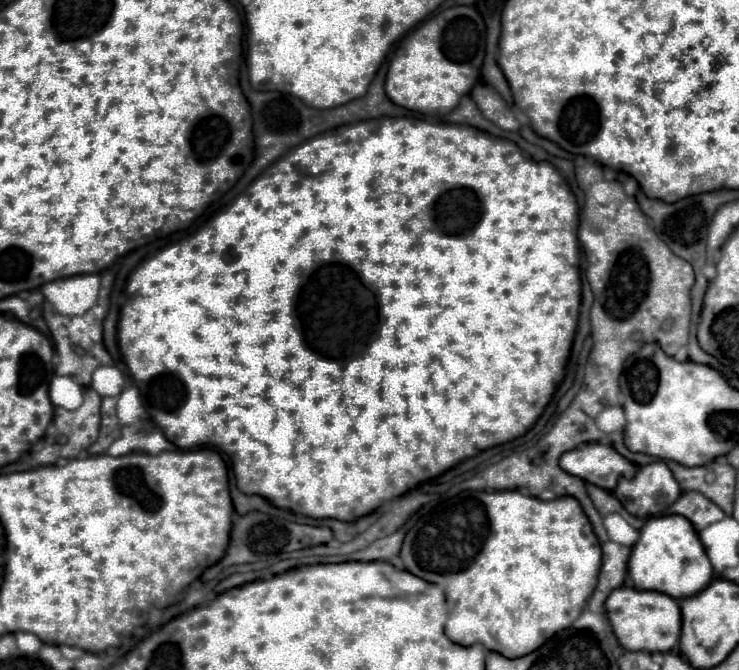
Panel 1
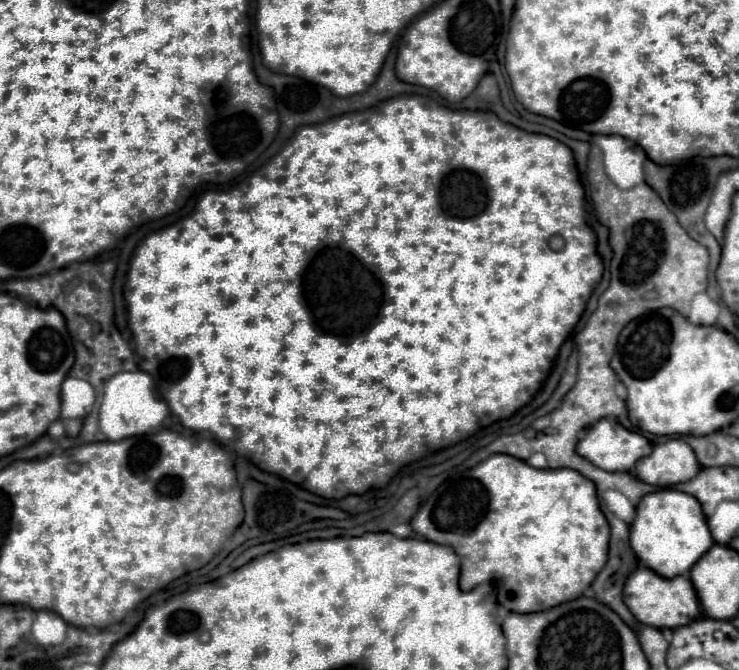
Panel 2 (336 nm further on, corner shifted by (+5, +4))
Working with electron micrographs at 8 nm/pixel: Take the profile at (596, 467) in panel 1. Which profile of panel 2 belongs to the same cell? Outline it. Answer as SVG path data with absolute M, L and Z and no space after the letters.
M606 418L606 420L596 422L586 432L586 436L576 446L576 452L578 452L578 456L590 460L594 466L598 466L598 468L602 468L606 472L632 472L634 464L640 458L644 458L644 456L648 456L652 452L652 444L642 434L630 432L630 430L622 428L616 420Z

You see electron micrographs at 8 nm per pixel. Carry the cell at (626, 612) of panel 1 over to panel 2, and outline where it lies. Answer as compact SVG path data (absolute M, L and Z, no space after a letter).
M638 568L632 572L624 584L624 602L630 608L630 612L636 616L638 622L652 626L652 628L678 628L682 624L690 624L700 616L700 604L696 598L696 592L688 578L676 576L672 580L666 580L648 568Z

